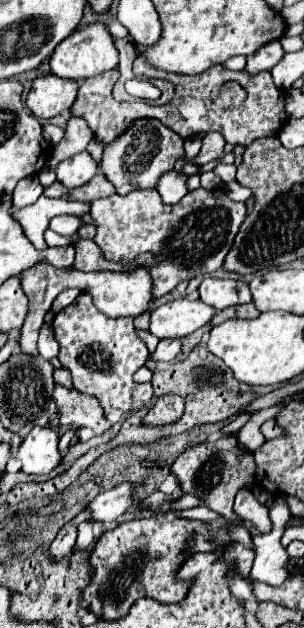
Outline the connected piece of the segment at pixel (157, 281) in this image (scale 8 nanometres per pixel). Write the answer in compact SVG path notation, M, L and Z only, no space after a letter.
M222 188L192 190L174 206L162 204L160 194L156 190L134 190L126 196L114 194L110 198L94 200L90 216L98 230L94 242L102 248L102 252L106 254L108 260L130 264L138 254L144 254L144 252L154 252L160 256L160 264L150 268L150 274L154 280L154 296L160 298L160 296L172 292L176 288L176 284L182 280L190 280L190 278L210 274L210 272L216 272L222 268L224 258L226 258L228 250L232 248L232 242L238 234L238 228L246 218L246 204L232 202Z

